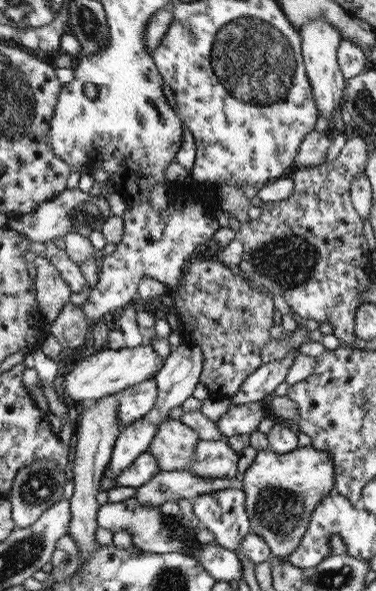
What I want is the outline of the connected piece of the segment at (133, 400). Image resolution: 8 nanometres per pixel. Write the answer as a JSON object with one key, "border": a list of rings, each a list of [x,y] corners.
{"border":[[[154,379],[140,384],[129,386],[121,392],[121,402],[118,411],[125,426],[134,421],[141,420],[156,407],[159,386]]]}

